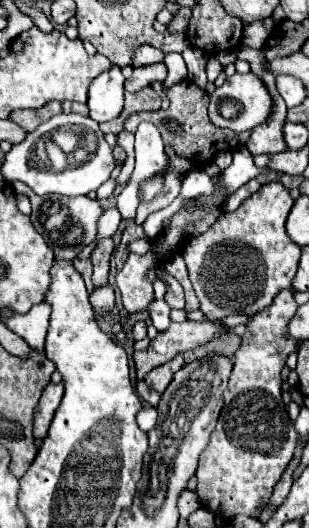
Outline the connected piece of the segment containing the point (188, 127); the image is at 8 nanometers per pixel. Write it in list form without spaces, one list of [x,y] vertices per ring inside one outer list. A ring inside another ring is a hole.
[[[182,80],[174,86],[170,86],[166,90],[166,96],[170,100],[170,106],[166,110],[132,114],[130,118],[126,118],[126,124],[124,124],[126,132],[136,130],[138,120],[150,120],[152,124],[156,124],[156,128],[162,134],[162,140],[164,140],[164,146],[166,146],[166,156],[168,156],[166,170],[160,172],[162,176],[166,172],[170,172],[170,168],[174,168],[174,172],[178,172],[178,176],[182,180],[188,172],[200,168],[206,160],[214,158],[218,152],[234,150],[236,146],[246,144],[246,140],[250,138],[250,132],[236,134],[236,132],[212,126],[212,122],[208,120],[208,94],[206,94],[206,90],[198,88],[192,80]]]

